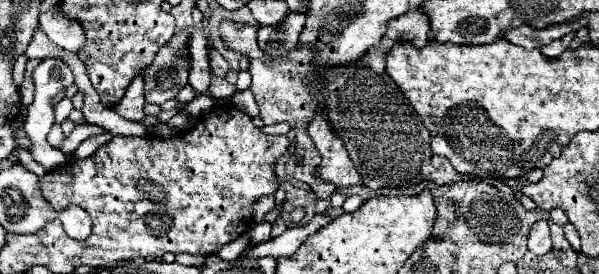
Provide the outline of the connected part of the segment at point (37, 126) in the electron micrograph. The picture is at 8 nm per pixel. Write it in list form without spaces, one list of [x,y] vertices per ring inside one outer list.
[[[47,57],[43,59],[35,71],[33,71],[33,83],[35,83],[35,101],[31,103],[29,111],[27,111],[27,117],[23,121],[23,129],[27,133],[27,139],[31,141],[31,147],[29,147],[29,153],[31,157],[43,165],[47,171],[53,171],[57,169],[59,165],[65,165],[67,163],[67,155],[59,149],[53,149],[49,143],[47,143],[47,135],[53,127],[53,109],[55,109],[55,103],[61,99],[61,95],[65,97],[65,89],[69,85],[73,85],[73,73],[71,69],[67,67],[65,61],[59,61],[59,57]]]

